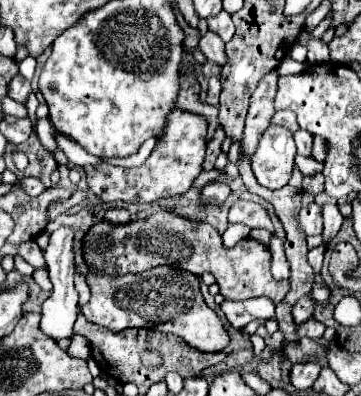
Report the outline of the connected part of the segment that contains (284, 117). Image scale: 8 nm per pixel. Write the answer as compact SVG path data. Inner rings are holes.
M280 110L280 112L276 112L276 114L272 116L272 126L284 126L284 128L288 128L290 132L296 132L296 130L298 130L298 122L296 122L296 118L294 118L294 112L290 112L290 110Z

